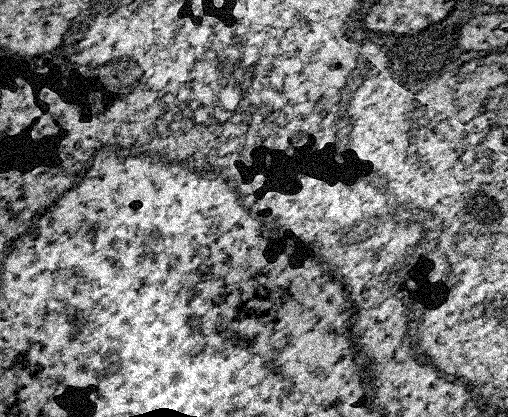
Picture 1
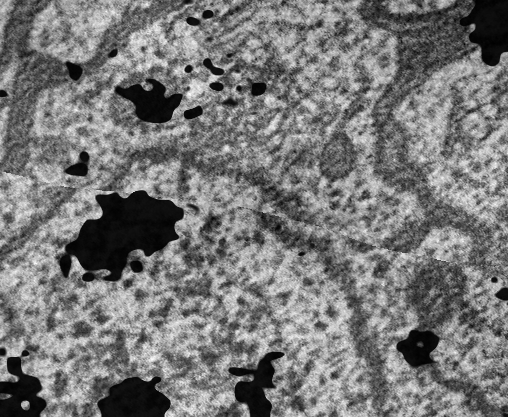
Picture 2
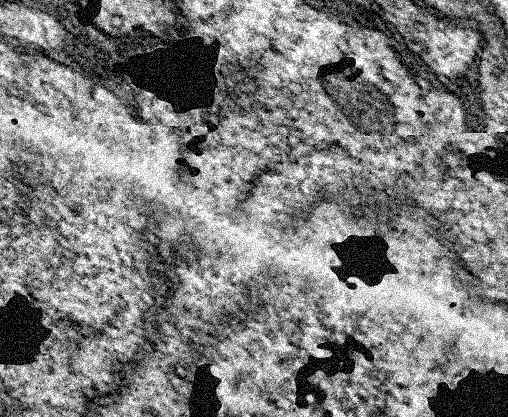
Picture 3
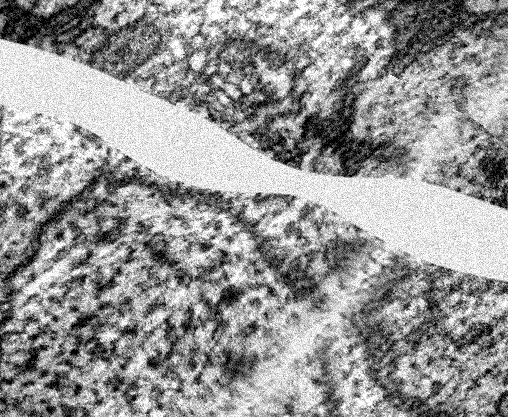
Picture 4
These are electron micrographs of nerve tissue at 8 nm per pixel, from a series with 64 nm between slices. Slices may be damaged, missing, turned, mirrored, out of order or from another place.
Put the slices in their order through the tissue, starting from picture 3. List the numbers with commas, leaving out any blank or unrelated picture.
3, 4, 1, 2

